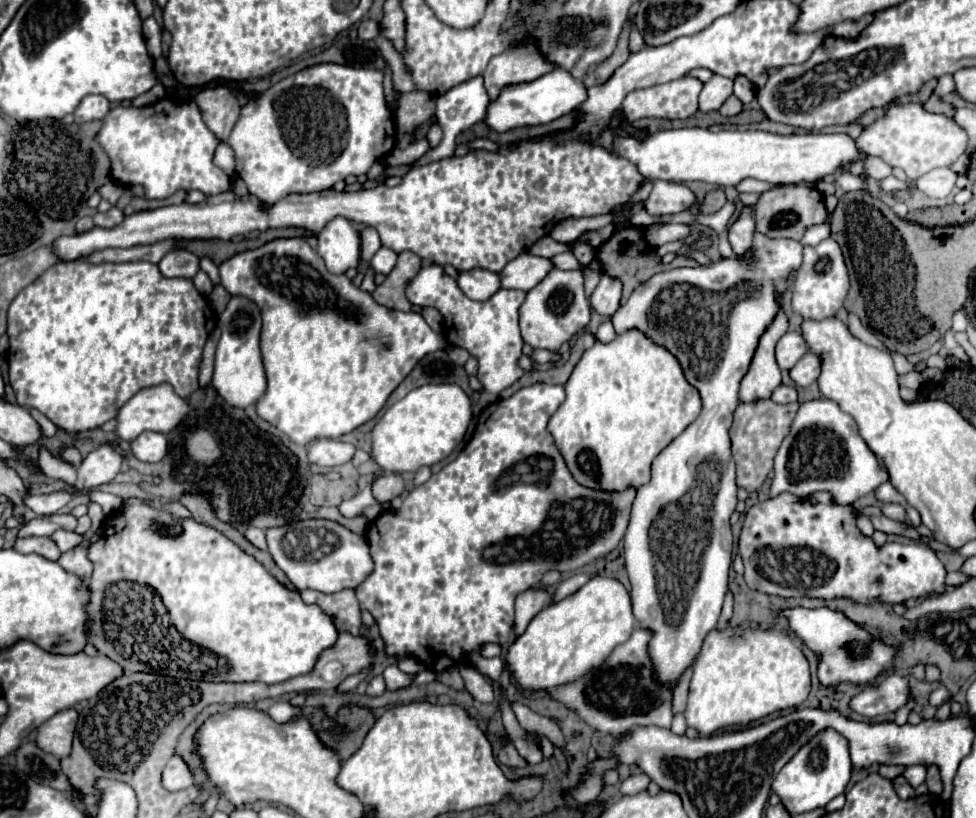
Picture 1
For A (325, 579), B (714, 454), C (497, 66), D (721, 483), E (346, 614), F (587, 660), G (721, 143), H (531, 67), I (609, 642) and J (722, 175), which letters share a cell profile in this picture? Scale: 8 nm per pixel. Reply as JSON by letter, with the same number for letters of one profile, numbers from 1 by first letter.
{"A":1,"B":2,"C":3,"D":2,"E":4,"F":5,"G":6,"H":3,"I":5,"J":6}

